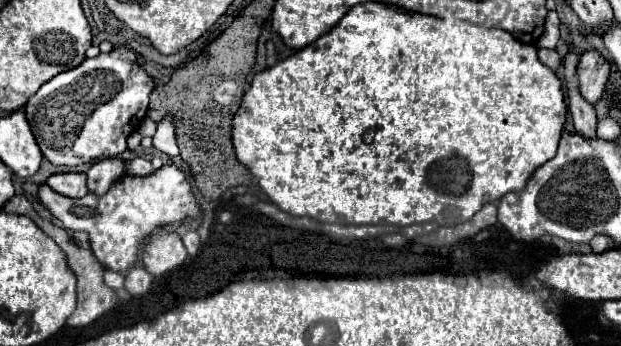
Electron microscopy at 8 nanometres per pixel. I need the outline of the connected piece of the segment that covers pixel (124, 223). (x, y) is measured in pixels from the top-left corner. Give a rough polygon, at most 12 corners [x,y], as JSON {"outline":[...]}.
{"outline":[[185,172],[125,174],[103,196],[39,198],[99,264],[135,266],[155,228],[205,216]]}

